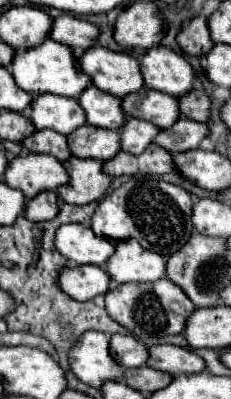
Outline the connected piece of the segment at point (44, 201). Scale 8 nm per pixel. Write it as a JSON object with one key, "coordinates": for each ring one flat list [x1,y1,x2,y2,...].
{"coordinates":[[42,191,34,199,26,203,24,217,38,223,38,221,48,221,54,219,58,213,58,197,54,191]]}

